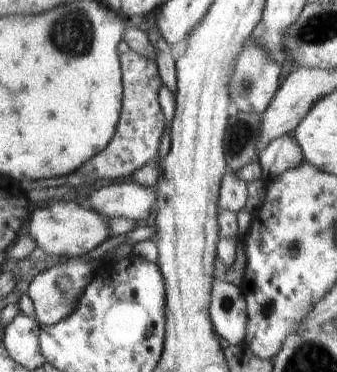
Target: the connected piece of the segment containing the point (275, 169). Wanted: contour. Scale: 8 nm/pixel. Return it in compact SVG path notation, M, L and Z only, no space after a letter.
M292 133L273 139L265 145L260 153L258 168L261 170L261 178L264 181L275 179L287 169L293 169L303 163L304 157Z

